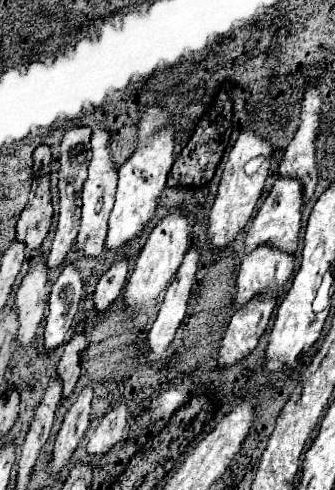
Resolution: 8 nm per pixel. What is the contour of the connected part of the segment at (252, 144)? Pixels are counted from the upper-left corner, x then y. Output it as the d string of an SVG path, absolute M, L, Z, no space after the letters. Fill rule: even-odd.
M241 131L235 147L229 153L229 161L225 163L223 177L217 189L217 199L211 207L209 213L209 223L207 223L207 241L211 243L211 249L223 249L231 245L237 235L245 229L247 221L253 215L253 209L261 197L267 171L269 171L269 161L271 161L271 145L267 139L255 135L253 131Z

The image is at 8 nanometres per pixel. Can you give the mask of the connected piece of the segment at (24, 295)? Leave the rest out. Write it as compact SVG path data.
M45 255L31 261L31 269L25 275L23 283L17 289L15 305L17 305L17 343L19 347L27 347L35 341L37 327L43 321L45 299L47 299L47 265Z

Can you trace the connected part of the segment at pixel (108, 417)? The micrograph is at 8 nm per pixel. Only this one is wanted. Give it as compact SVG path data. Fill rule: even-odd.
M117 403L111 411L105 413L95 433L87 443L87 455L103 457L109 453L119 441L125 439L127 433L127 407L125 403Z

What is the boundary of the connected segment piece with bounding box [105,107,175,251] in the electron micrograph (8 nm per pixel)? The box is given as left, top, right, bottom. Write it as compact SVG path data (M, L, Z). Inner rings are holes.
M145 107L139 123L139 147L131 159L119 169L119 187L115 197L115 207L109 217L109 233L105 239L107 251L117 251L129 245L133 239L141 237L145 227L157 213L157 203L161 191L167 183L167 175L173 165L173 125L163 107Z

